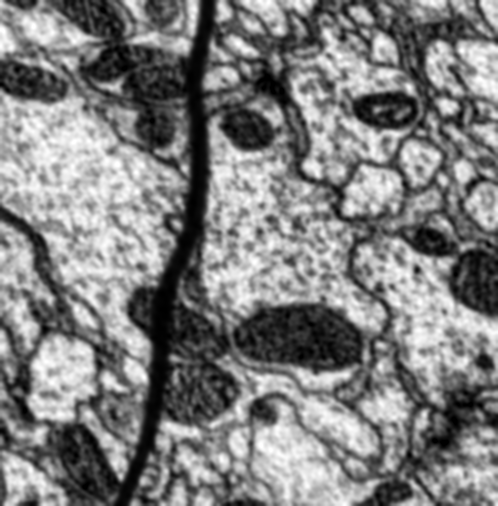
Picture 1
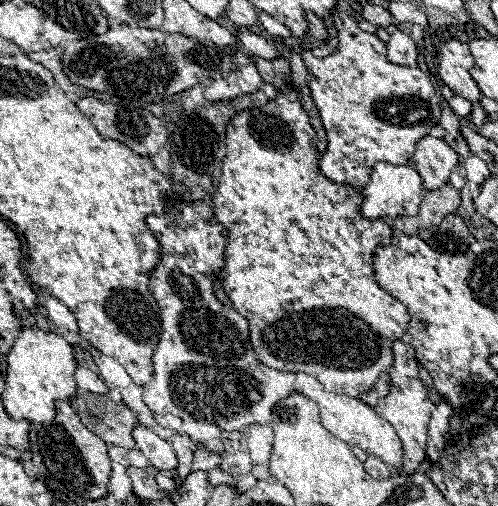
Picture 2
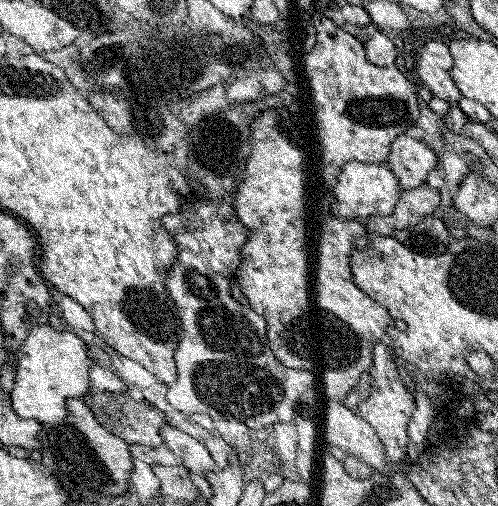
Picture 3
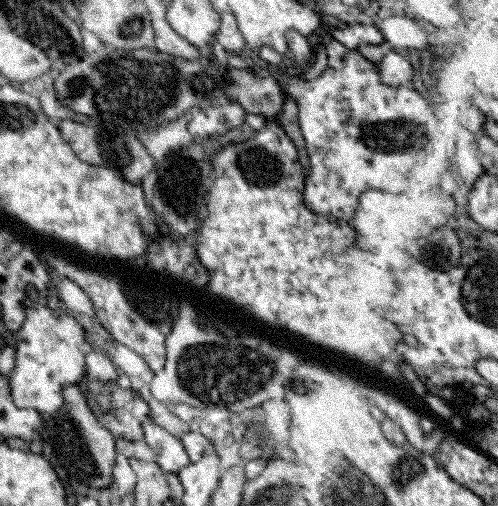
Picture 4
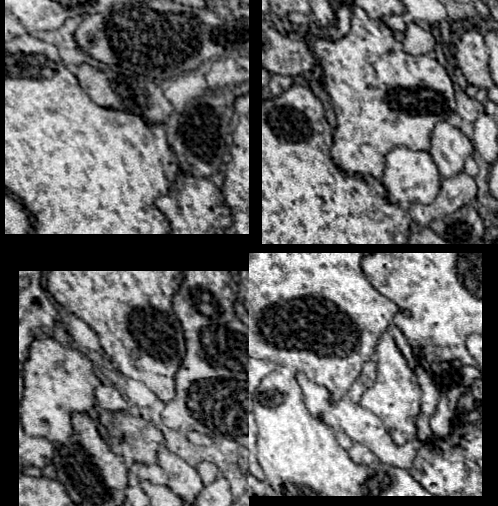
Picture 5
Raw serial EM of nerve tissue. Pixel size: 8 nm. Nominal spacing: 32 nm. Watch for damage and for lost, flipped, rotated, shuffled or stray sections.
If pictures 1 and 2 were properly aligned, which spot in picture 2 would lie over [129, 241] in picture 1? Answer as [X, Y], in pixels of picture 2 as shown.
[107, 239]

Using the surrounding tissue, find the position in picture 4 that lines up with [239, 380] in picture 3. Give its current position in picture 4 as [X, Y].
[227, 364]

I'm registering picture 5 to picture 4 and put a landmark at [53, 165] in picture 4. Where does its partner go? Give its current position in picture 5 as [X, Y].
[72, 113]

